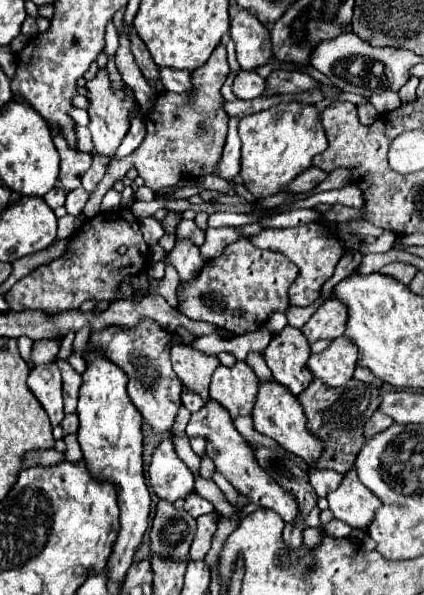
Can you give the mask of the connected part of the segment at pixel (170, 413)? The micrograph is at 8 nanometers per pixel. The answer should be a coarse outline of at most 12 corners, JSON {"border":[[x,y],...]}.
{"border":[[153,321],[91,333],[129,375],[153,433],[173,439],[181,381]]}

